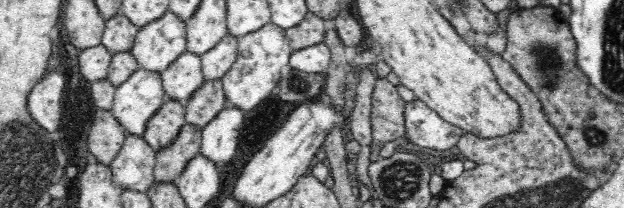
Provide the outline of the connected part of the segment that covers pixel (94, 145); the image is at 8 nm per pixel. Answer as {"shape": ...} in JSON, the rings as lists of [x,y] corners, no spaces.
{"shape":[[[97,109],[88,135],[90,153],[102,166],[110,166],[118,155],[127,134],[116,122],[111,111]]]}

